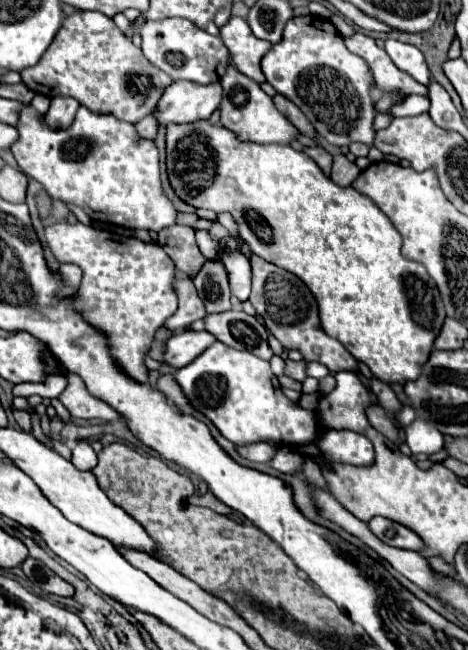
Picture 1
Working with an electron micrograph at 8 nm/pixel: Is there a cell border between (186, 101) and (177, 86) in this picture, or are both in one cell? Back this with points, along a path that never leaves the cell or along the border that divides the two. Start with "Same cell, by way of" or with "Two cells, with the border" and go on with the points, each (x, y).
Same cell, by way of (180, 94)

